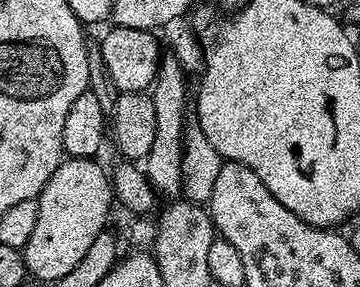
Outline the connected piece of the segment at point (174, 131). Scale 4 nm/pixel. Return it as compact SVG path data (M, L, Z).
M165 53L160 60L159 72L150 88L152 99L154 100L155 119L157 127L155 128L153 147L144 159L145 177L151 183L154 190L161 195L168 195L168 198L177 197L182 189L182 145L183 135L186 130L186 123L184 124L184 108L186 106L186 73L178 62L177 57L172 53Z

